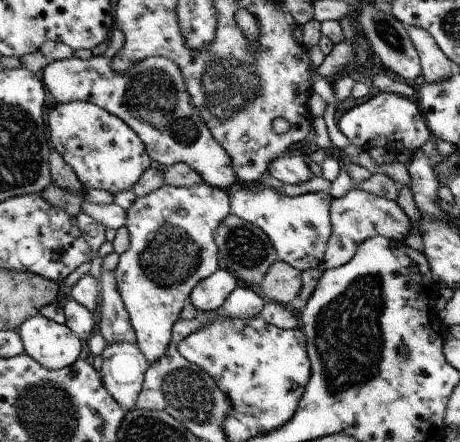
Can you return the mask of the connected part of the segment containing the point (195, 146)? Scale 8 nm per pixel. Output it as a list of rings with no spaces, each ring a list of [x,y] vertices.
[[[115,27],[104,54],[88,59],[71,57],[49,63],[41,72],[51,92],[53,104],[88,102],[118,116],[145,142],[150,159],[170,167],[177,163],[191,166],[205,183],[227,190],[238,182],[230,154],[215,140],[199,109],[190,99],[182,68],[174,60],[154,56],[134,62],[127,72],[115,72],[114,56],[122,50],[126,35]]]

